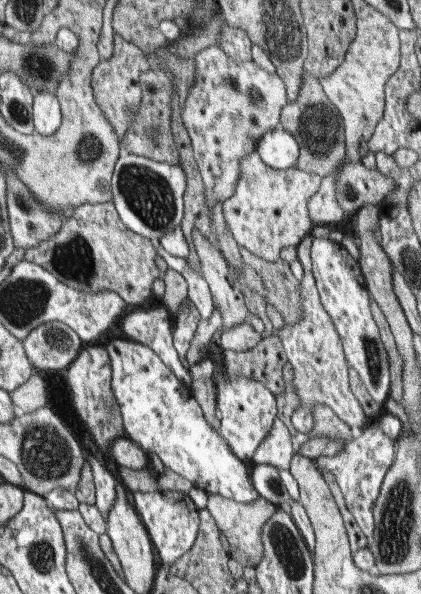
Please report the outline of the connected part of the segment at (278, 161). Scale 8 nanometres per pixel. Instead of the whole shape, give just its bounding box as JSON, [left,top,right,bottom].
[255,126,300,170]

